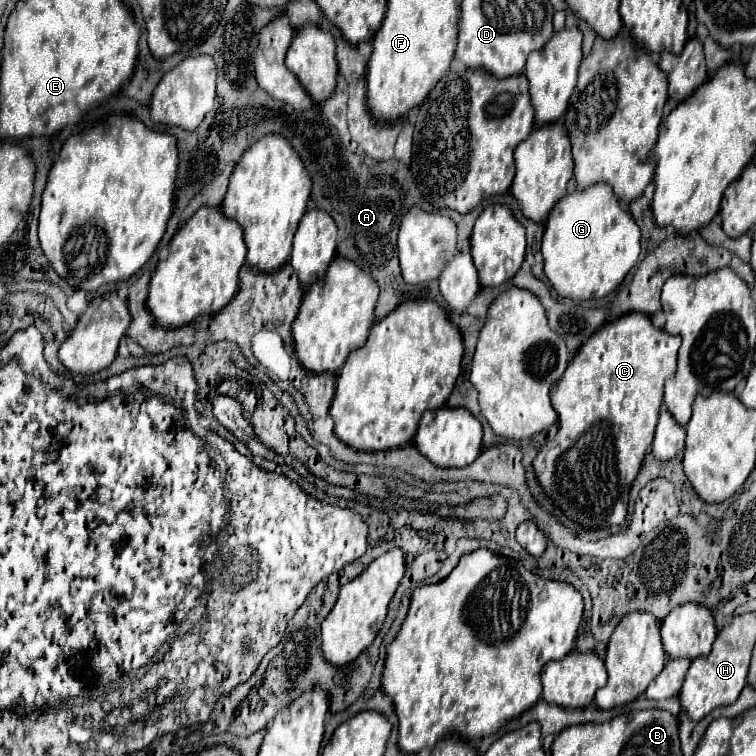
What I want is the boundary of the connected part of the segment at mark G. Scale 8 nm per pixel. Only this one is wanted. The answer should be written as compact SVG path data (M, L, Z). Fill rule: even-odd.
M598 182L588 190L566 194L550 210L542 254L544 272L560 296L574 300L604 298L622 284L636 264L640 254L640 228L632 214L622 210L612 188Z

